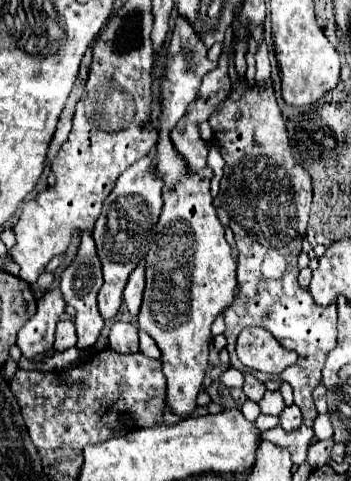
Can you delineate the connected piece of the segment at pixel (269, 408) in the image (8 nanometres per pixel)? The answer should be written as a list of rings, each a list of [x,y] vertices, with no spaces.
[[[267,391],[263,395],[263,399],[259,401],[259,407],[261,407],[261,413],[265,413],[265,415],[279,415],[285,405],[283,405],[283,397],[279,391],[275,391],[275,393]]]

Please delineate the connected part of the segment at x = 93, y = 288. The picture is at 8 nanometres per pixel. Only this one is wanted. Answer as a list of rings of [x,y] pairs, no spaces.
[[[81,233],[79,253],[77,253],[75,261],[63,271],[61,287],[59,287],[65,303],[73,305],[77,309],[75,325],[77,325],[77,349],[79,351],[85,351],[91,345],[95,345],[95,341],[101,335],[101,329],[105,325],[105,321],[103,321],[103,317],[99,315],[99,309],[97,309],[97,291],[101,289],[101,285],[103,285],[103,275],[101,275],[101,263],[97,259],[93,237],[91,237],[91,233]]]

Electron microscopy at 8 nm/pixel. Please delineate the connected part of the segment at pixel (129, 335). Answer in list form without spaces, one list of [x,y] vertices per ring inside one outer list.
[[[125,321],[111,323],[109,347],[115,349],[117,353],[137,353],[139,351],[137,327],[133,323],[125,323]]]

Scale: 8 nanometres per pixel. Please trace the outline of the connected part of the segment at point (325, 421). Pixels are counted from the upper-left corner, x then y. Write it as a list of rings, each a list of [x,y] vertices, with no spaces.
[[[319,415],[315,419],[315,425],[313,425],[313,431],[317,435],[317,439],[329,439],[333,435],[333,425],[331,425],[331,419],[329,415]]]

